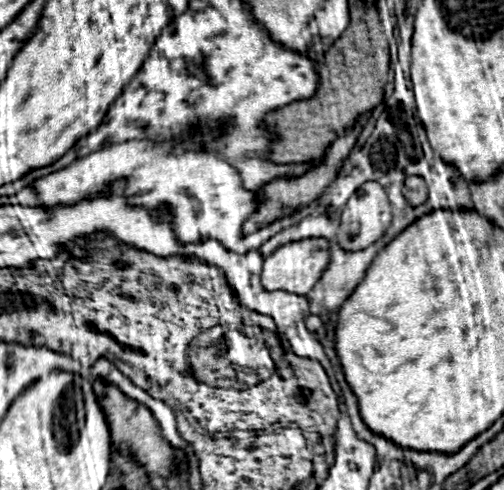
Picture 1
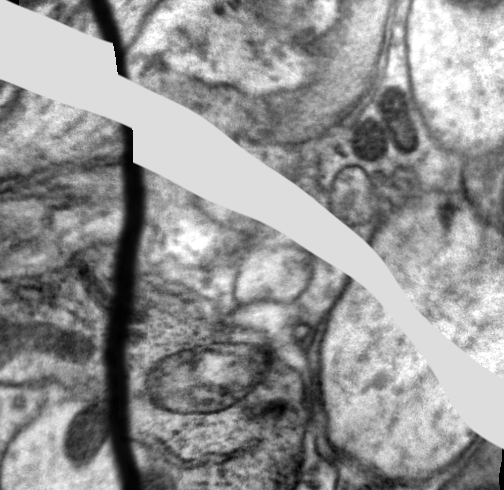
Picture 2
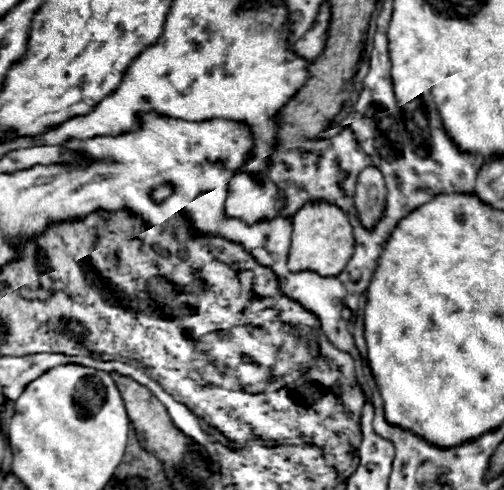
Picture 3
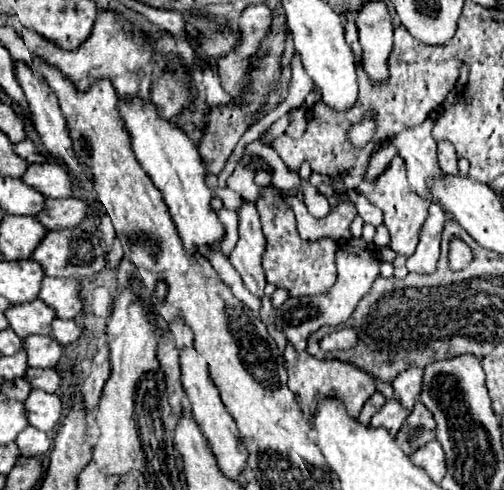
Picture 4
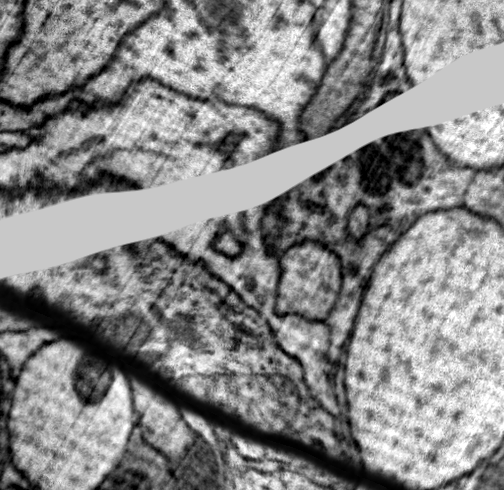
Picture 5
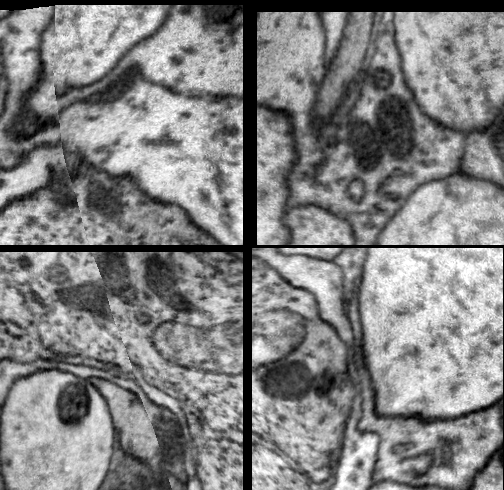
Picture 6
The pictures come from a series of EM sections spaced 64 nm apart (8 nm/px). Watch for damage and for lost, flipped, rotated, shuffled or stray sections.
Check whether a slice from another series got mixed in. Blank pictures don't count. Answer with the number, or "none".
4

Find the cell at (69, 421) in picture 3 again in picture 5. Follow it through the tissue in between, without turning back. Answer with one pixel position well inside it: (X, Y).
(72, 414)

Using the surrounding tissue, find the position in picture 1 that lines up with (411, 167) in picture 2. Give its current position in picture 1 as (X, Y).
(420, 177)

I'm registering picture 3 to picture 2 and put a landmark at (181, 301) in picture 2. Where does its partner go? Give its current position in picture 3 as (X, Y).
(238, 270)

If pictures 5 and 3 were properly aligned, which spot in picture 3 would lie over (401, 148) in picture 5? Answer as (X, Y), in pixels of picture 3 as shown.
(413, 117)

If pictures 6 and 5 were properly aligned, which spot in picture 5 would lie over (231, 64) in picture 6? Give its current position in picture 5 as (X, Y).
(235, 70)

